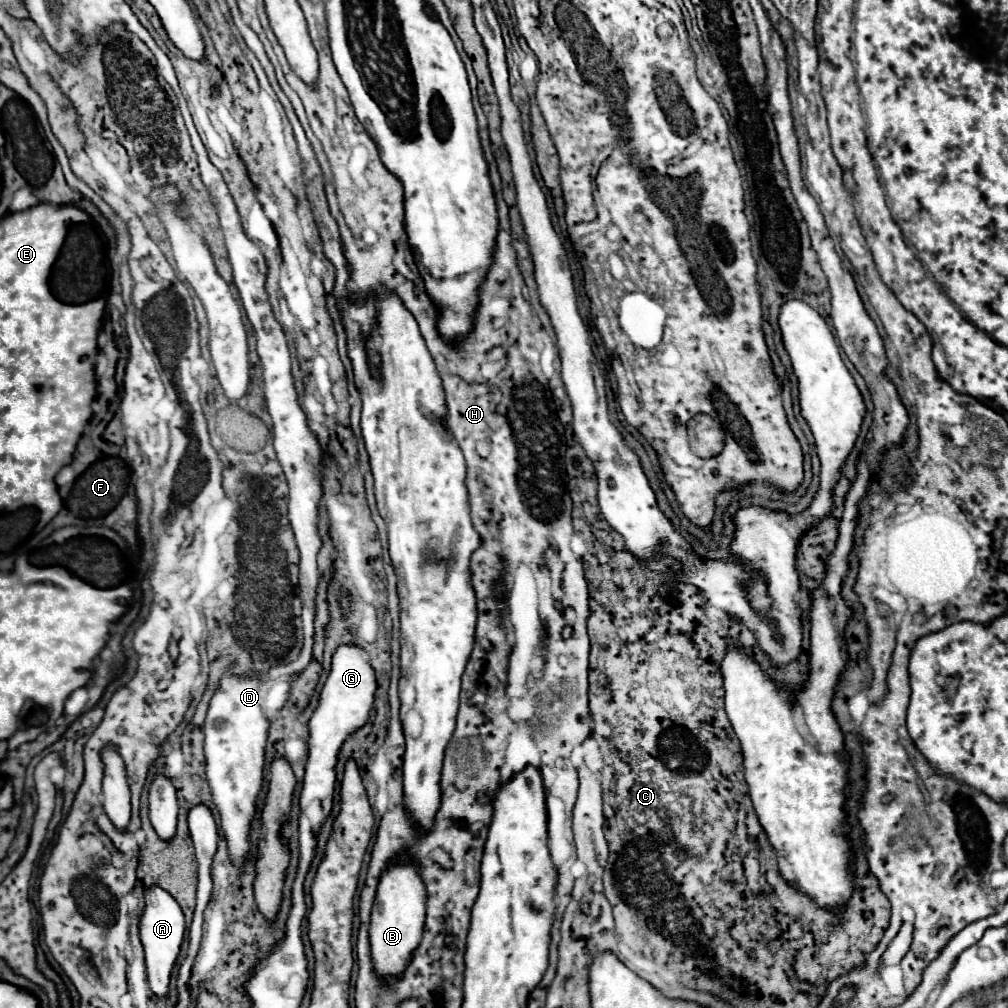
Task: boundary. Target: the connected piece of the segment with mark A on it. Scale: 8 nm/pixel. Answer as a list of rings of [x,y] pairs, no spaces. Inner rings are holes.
[[[152,886],[144,890],[144,910],[140,914],[140,940],[144,946],[146,954],[146,972],[148,972],[148,982],[150,988],[156,996],[164,998],[168,994],[168,982],[170,982],[170,972],[172,966],[178,958],[180,944],[184,940],[184,916],[182,910],[178,908],[178,902],[162,888]]]

